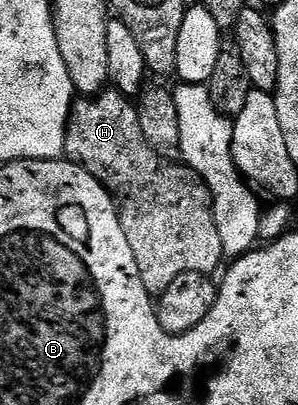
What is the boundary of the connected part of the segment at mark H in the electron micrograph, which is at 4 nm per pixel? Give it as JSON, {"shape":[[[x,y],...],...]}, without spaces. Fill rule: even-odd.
{"shape":[[[105,89],[96,95],[77,98],[68,114],[64,153],[71,162],[86,168],[113,196],[122,200],[124,231],[139,261],[140,276],[152,296],[159,297],[170,281],[174,281],[174,277],[182,277],[182,273],[193,271],[206,275],[215,272],[220,262],[225,262],[220,226],[212,214],[207,190],[187,166],[163,159],[149,145],[142,131],[137,104],[129,96],[115,89]]]}

